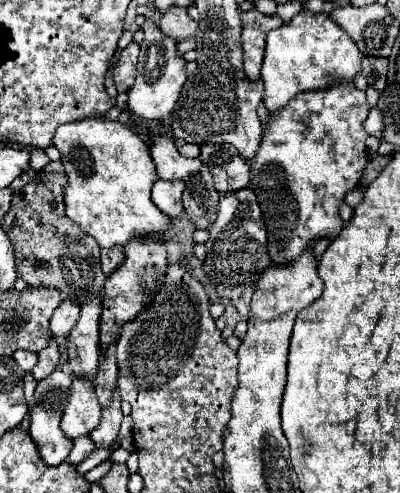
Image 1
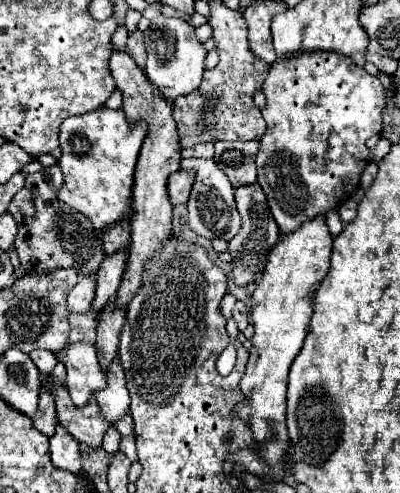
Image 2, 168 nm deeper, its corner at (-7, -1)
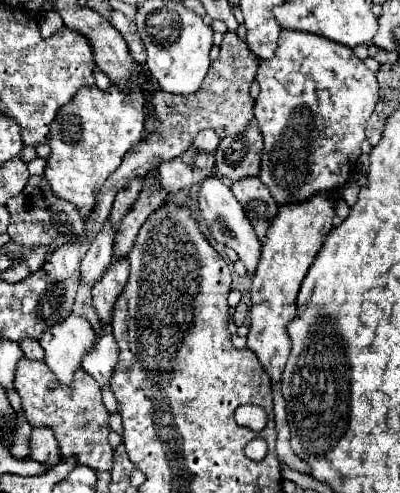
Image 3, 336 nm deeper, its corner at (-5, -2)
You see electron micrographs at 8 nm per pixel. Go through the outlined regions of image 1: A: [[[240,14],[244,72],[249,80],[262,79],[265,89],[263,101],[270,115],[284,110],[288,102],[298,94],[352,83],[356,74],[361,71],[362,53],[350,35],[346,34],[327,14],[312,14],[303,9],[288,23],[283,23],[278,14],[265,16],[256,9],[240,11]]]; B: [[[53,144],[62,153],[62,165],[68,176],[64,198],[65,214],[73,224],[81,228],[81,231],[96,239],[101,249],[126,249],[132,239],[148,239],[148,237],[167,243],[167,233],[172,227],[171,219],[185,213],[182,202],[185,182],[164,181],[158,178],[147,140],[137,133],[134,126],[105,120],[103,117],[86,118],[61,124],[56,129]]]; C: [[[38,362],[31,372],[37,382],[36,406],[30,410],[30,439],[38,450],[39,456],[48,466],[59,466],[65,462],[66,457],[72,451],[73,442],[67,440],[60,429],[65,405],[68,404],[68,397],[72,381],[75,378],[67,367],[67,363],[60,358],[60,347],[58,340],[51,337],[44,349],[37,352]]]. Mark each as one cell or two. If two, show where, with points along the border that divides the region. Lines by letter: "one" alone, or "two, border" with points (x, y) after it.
A: two, border (283, 23), (265, 37), (265, 48), (260, 67), (261, 78)
B: two, border (159, 179), (152, 185), (150, 199), (170, 219)
C: two, border (61, 360), (46, 376), (38, 381)

